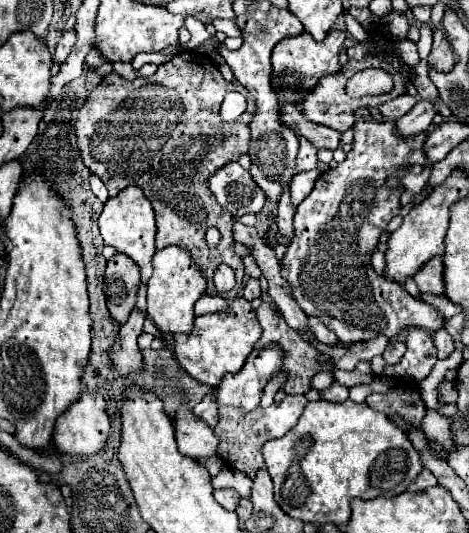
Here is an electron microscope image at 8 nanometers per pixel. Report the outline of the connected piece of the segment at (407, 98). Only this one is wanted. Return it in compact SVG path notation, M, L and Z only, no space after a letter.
M402 95L402 97L396 97L396 99L390 99L388 103L384 103L380 107L380 113L388 119L400 119L402 115L406 115L412 107L416 105L416 99L412 95Z

